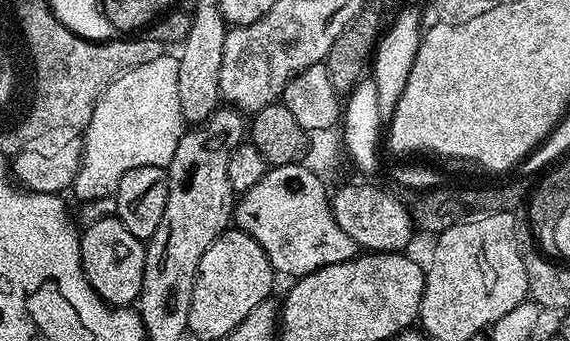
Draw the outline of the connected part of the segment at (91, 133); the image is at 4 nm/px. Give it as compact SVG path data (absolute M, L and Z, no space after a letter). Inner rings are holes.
M170 53L156 57L156 61L144 61L144 65L128 69L110 82L96 101L96 109L92 109L92 121L84 129L82 163L72 188L76 198L113 196L120 177L132 173L132 169L169 168L176 145L184 134L179 82L178 60Z

